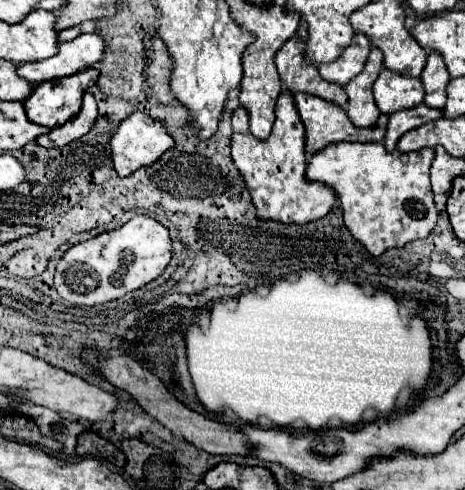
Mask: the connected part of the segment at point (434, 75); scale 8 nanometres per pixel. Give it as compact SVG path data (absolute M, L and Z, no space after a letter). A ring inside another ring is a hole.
M431 52L425 64L425 70L421 74L421 82L425 86L425 100L423 104L429 108L443 108L445 106L445 88L449 84L449 72L441 60L441 56L437 56L437 52Z

